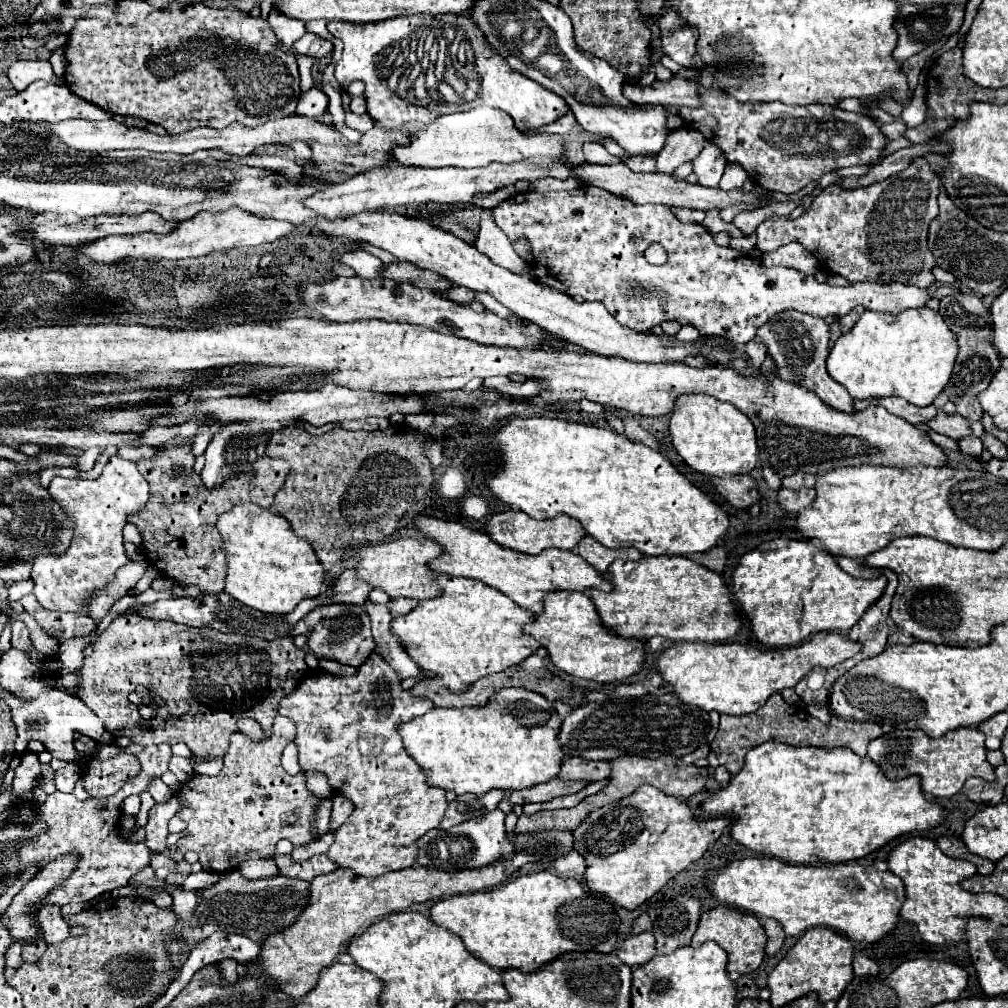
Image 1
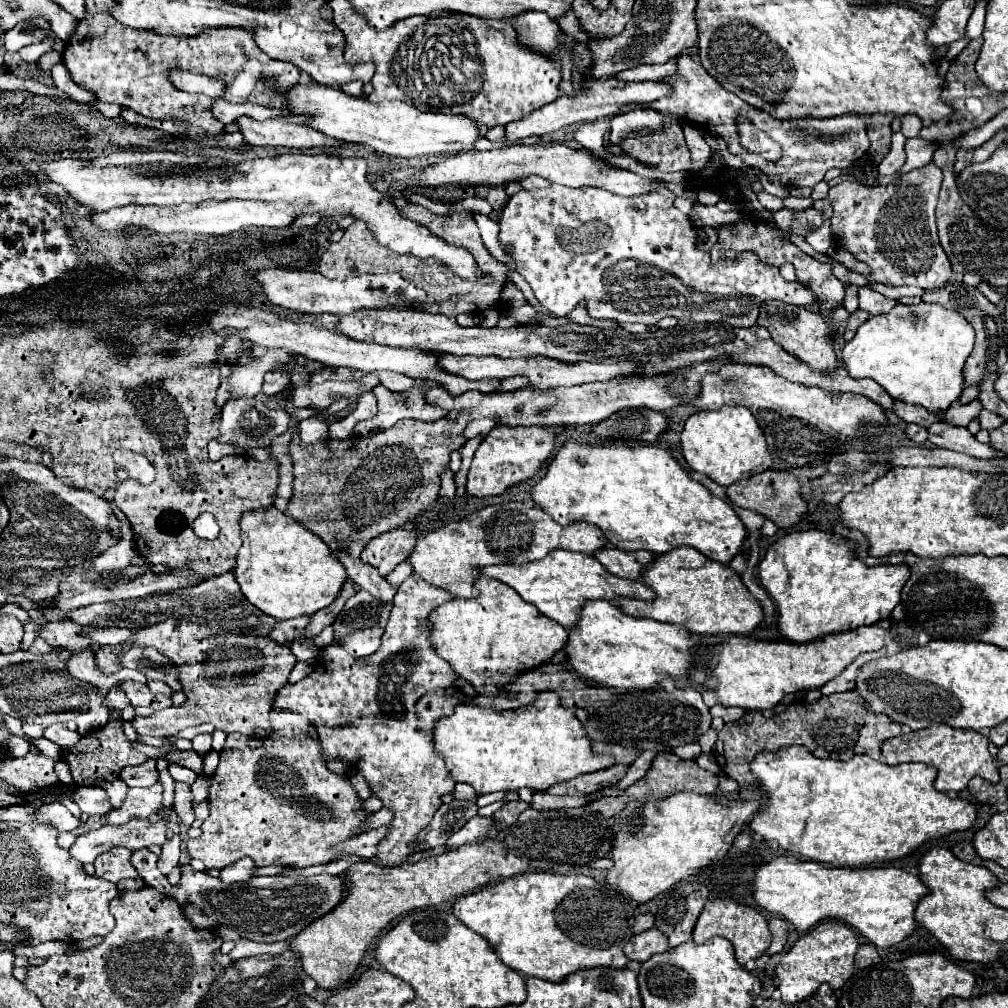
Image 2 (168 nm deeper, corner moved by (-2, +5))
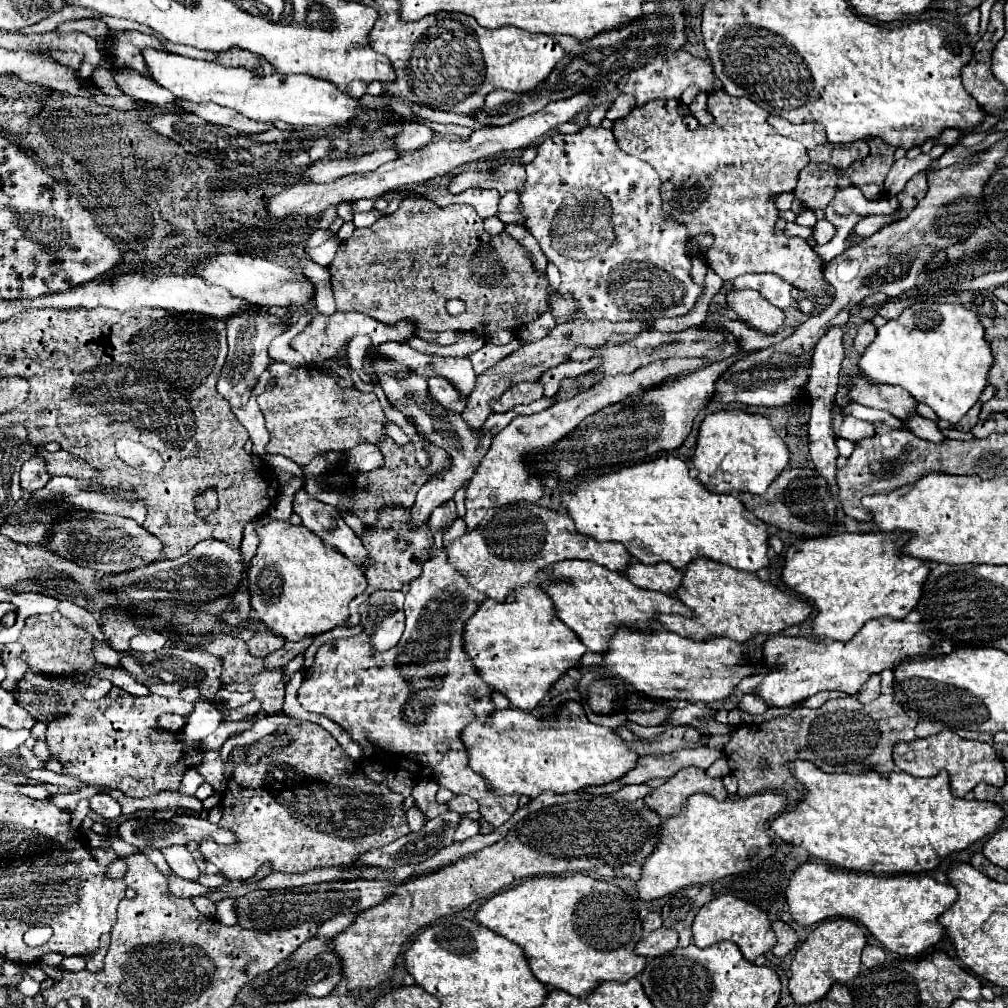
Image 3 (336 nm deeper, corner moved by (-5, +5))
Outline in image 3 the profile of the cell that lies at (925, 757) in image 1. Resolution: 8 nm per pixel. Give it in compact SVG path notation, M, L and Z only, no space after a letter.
M943 730L939 734L913 740L913 742L899 742L893 748L893 760L895 766L911 776L933 776L939 770L949 772L951 780L951 794L957 798L963 798L969 790L973 790L979 782L991 784L991 786L1003 786L1005 784L1005 768L999 760L993 746L977 740L963 740L953 730Z

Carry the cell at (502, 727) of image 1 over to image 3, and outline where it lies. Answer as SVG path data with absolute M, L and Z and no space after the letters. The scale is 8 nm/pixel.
M567 700L547 718L515 710L515 722L509 724L507 716L497 710L489 716L489 722L473 720L461 732L471 770L483 776L487 786L497 794L525 794L535 798L543 790L553 790L555 794L575 792L593 784L609 784L629 772L637 762L635 752L611 728L587 720L579 702Z

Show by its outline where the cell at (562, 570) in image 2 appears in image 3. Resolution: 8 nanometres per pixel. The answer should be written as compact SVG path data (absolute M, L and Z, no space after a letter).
M573 558L573 560L555 562L549 568L543 568L543 572L539 572L539 576L551 576L551 574L555 576L555 582L551 580L551 584L547 582L539 586L553 600L555 616L565 626L569 626L591 652L605 652L609 636L613 634L613 628L617 628L619 624L649 630L649 622L653 622L653 616L657 612L693 616L693 612L687 610L685 604L679 602L675 596L639 588L631 584L621 572L611 572L609 568L603 568L595 562L587 562L587 560L583 562Z

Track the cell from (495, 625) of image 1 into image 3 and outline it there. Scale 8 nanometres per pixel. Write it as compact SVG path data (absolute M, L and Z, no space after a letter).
M539 586L515 588L513 602L483 600L463 628L463 650L475 664L481 680L501 692L515 708L535 710L555 680L579 664L587 652L571 628L553 614L551 598Z

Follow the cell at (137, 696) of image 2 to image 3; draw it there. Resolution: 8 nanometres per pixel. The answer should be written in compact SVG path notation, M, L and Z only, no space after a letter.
M117 686L101 700L79 700L67 716L51 720L49 754L63 770L63 776L77 778L87 786L111 786L119 788L131 798L147 798L165 790L177 790L183 772L201 762L201 746L179 740L175 734L161 732L157 728L157 716L173 712L187 716L193 706L181 698L167 698L159 694L133 696Z

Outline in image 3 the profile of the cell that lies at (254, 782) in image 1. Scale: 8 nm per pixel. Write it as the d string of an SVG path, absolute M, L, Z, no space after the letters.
M289 718L289 724L281 724L271 736L289 738L289 744L271 750L257 764L246 763L243 747L236 747L232 751L235 770L232 778L228 780L229 792L225 792L221 798L223 816L219 826L231 830L239 842L235 842L233 848L217 844L215 840L211 842L207 838L199 844L199 852L203 854L203 858L213 862L223 876L233 880L247 880L255 876L257 868L265 860L271 862L275 872L307 872L317 866L351 864L359 860L365 852L391 844L399 836L409 834L407 816L401 810L403 796L393 794L385 784L371 784L365 776L359 776L363 774L362 767L349 756L345 756L337 740L319 724L297 724L295 718Z

